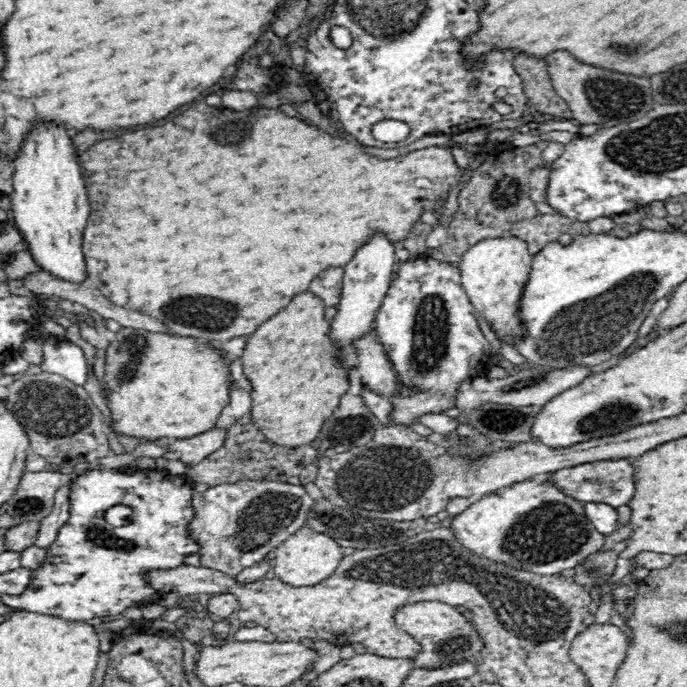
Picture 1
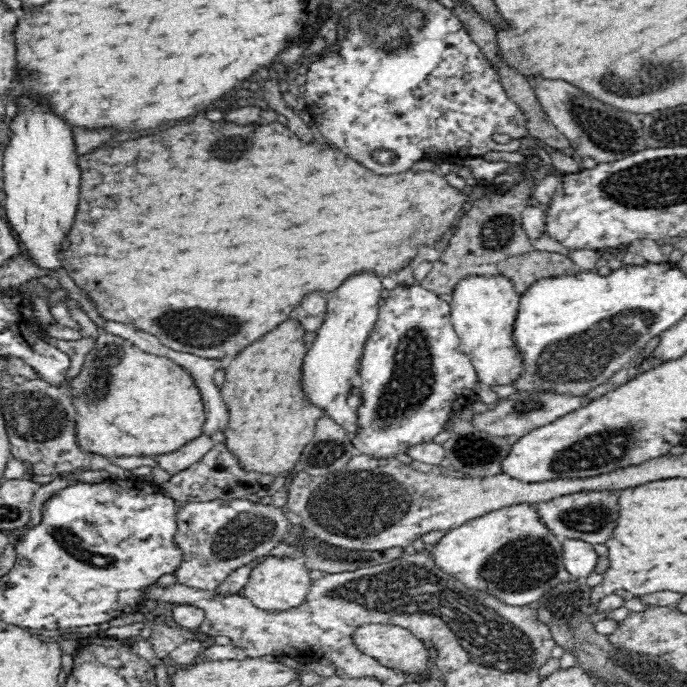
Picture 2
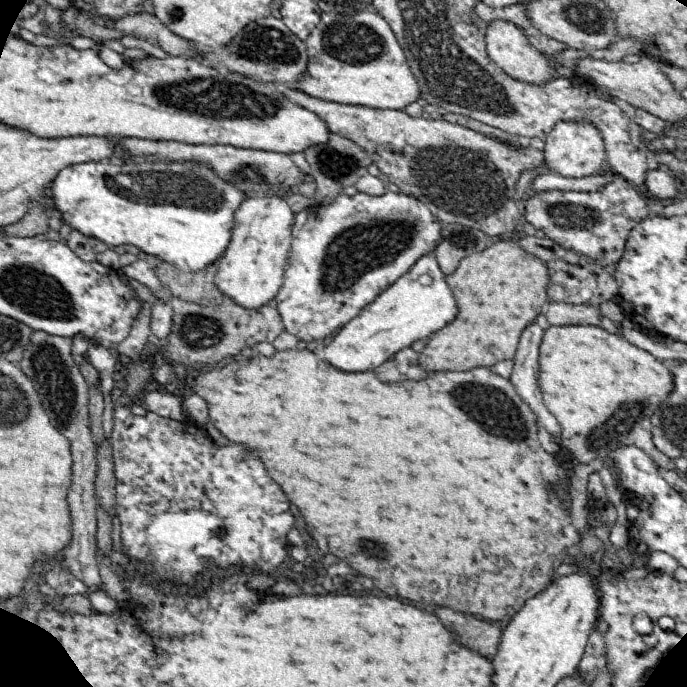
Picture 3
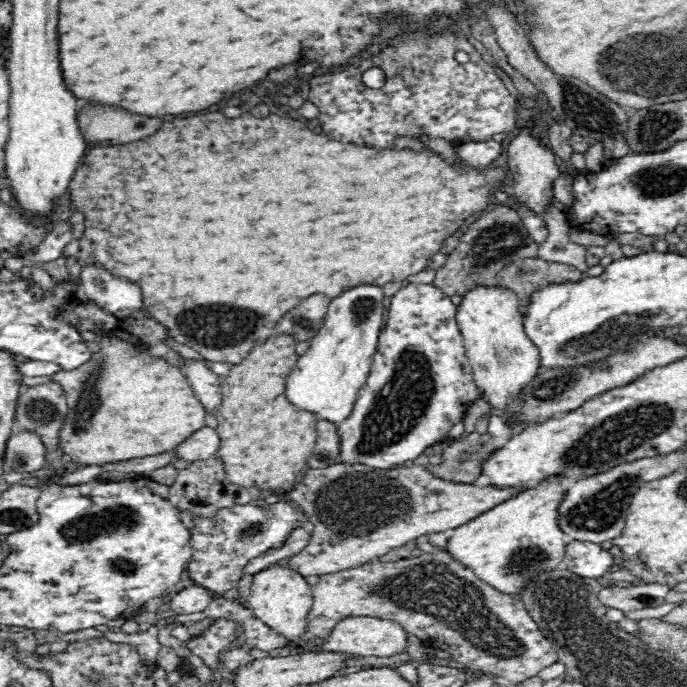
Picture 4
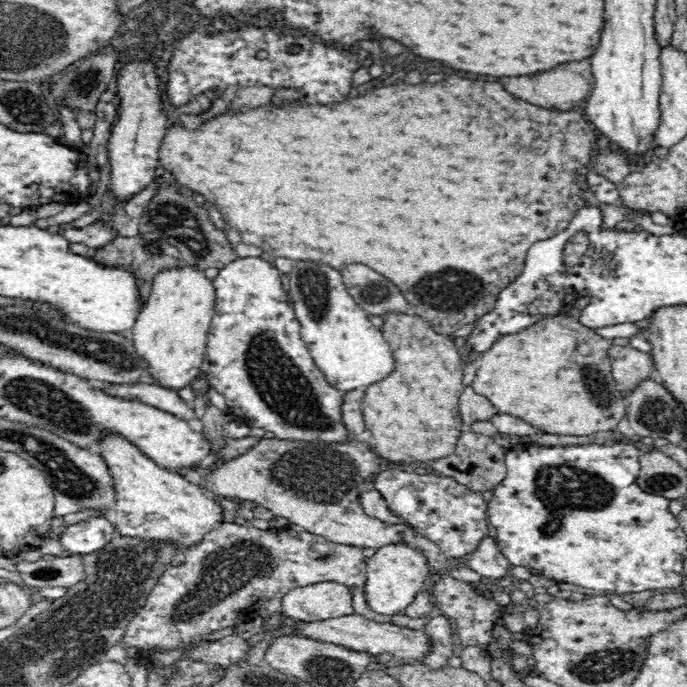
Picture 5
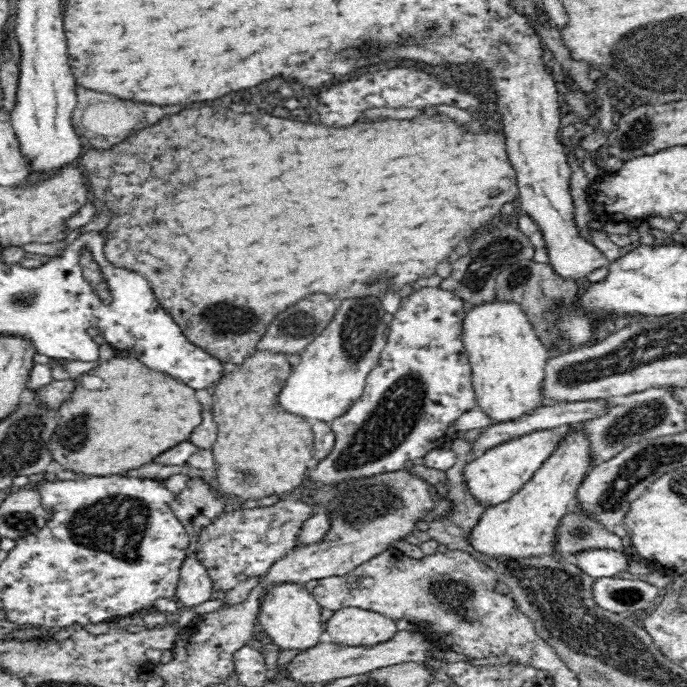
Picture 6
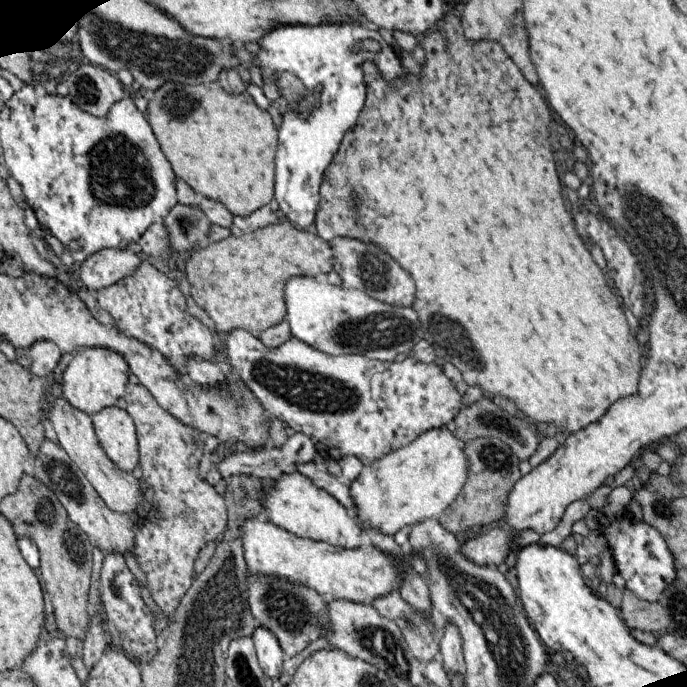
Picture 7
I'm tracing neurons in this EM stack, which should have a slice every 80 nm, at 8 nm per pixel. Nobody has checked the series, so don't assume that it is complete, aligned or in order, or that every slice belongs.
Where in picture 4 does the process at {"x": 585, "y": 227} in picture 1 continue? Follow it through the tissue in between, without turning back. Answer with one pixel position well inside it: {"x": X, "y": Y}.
{"x": 523, "y": 277}

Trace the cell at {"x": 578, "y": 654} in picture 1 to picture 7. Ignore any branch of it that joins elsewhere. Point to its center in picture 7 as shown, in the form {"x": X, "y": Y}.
{"x": 116, "y": 682}

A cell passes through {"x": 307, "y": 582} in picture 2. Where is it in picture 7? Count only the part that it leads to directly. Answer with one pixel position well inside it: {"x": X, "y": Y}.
{"x": 95, "y": 378}

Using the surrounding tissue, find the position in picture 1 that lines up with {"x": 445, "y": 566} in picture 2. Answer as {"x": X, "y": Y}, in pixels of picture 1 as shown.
{"x": 474, "y": 536}

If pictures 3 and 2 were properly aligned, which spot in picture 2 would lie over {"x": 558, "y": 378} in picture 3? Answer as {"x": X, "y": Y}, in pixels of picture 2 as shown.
{"x": 170, "y": 389}

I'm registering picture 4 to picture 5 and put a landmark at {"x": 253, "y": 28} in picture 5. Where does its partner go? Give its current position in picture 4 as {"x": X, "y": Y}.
{"x": 415, "y": 56}

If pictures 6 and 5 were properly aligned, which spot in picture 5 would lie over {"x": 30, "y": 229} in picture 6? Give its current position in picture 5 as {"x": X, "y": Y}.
{"x": 642, "y": 192}

